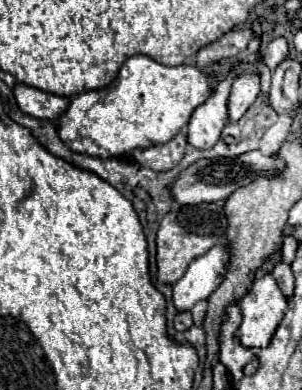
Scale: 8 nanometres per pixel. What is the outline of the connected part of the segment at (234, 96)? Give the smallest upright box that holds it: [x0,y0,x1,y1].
[227,75,259,123]

